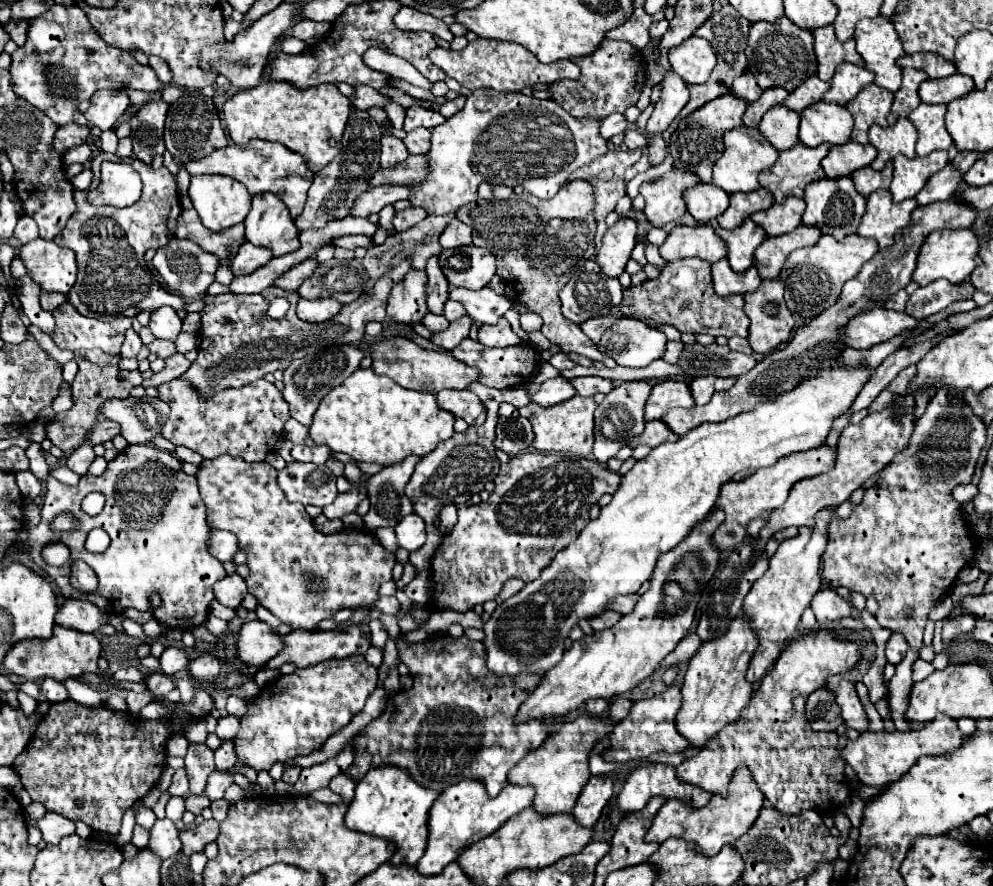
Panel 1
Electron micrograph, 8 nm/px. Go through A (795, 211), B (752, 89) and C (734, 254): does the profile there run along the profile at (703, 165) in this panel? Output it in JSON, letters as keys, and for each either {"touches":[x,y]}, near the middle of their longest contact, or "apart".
{"A":"apart","B":{"touches":[739,98]},"C":"apart"}

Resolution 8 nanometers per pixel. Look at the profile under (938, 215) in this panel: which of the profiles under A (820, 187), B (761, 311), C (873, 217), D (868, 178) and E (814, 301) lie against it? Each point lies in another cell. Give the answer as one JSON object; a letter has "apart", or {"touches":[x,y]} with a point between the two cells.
{"A":"apart","B":{"touches":[768,352]},"C":{"touches":[906,224]},"D":"apart","E":{"touches":[841,290]}}

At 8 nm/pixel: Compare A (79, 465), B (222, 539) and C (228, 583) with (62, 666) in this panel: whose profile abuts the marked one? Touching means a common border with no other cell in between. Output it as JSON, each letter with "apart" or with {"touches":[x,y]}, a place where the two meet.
{"A":"apart","B":"apart","C":"apart"}

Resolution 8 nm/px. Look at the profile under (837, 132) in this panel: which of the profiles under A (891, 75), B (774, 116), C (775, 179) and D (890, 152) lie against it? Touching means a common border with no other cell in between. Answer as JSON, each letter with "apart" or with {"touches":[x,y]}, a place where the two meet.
{"A":"apart","B":{"touches":[797,128]},"C":{"touches":[814,146]},"D":"apart"}

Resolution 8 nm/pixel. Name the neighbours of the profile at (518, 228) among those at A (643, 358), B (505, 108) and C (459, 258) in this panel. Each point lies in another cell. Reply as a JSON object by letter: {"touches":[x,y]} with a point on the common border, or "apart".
{"A":{"touches":[606,354]},"B":{"touches":[548,198]},"C":{"touches":[491,252]}}

